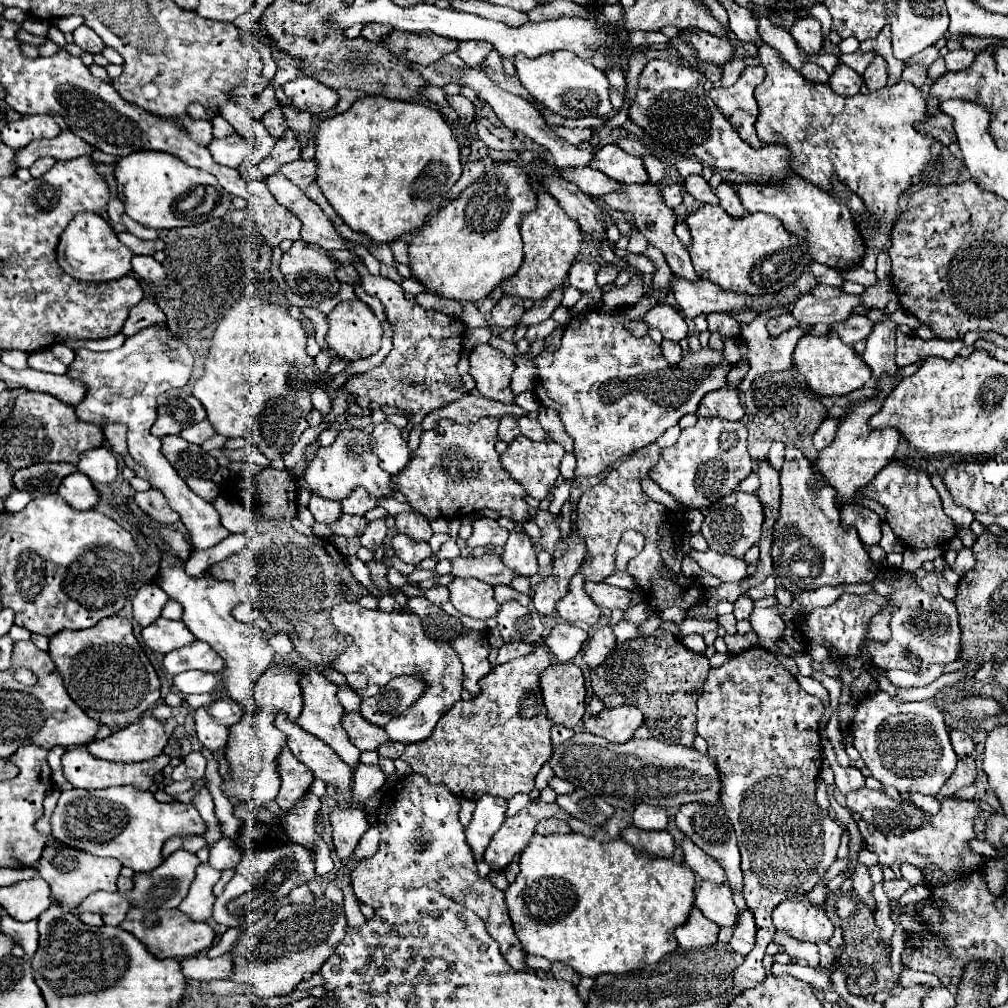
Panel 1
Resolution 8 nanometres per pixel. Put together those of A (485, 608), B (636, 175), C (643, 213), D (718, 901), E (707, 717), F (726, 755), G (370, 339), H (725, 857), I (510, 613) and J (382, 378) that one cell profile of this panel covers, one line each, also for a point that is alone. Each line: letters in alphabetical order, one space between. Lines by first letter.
A
B
C
D
E F
G
H
I
J

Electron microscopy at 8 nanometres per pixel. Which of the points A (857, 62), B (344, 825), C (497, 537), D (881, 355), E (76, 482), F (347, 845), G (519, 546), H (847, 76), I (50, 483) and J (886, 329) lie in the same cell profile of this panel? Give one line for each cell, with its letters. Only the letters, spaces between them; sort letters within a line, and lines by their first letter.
A
B F
C
D J
E
G
H
I

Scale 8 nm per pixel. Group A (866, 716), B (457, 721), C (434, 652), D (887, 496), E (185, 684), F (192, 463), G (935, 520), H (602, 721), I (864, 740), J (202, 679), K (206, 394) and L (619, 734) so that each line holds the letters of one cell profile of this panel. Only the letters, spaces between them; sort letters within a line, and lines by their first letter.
A I
B
C
D G
E J
F
H L
K

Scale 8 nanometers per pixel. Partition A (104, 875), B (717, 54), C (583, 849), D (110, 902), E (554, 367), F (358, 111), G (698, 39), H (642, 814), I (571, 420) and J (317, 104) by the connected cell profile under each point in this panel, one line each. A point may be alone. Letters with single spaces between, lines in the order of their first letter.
A
B G
C
D
E I
F
H
J

